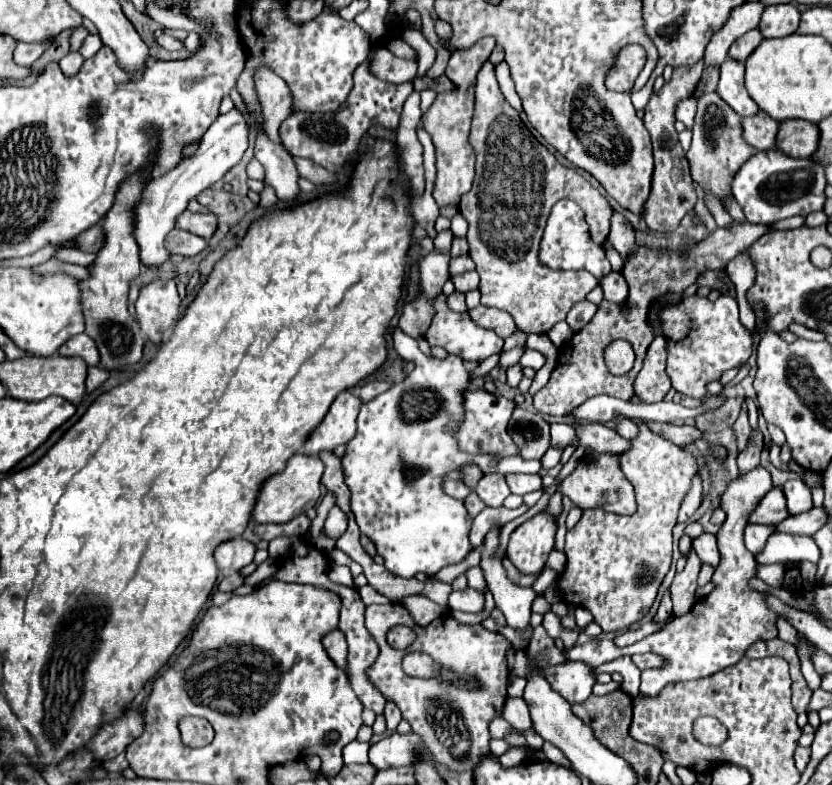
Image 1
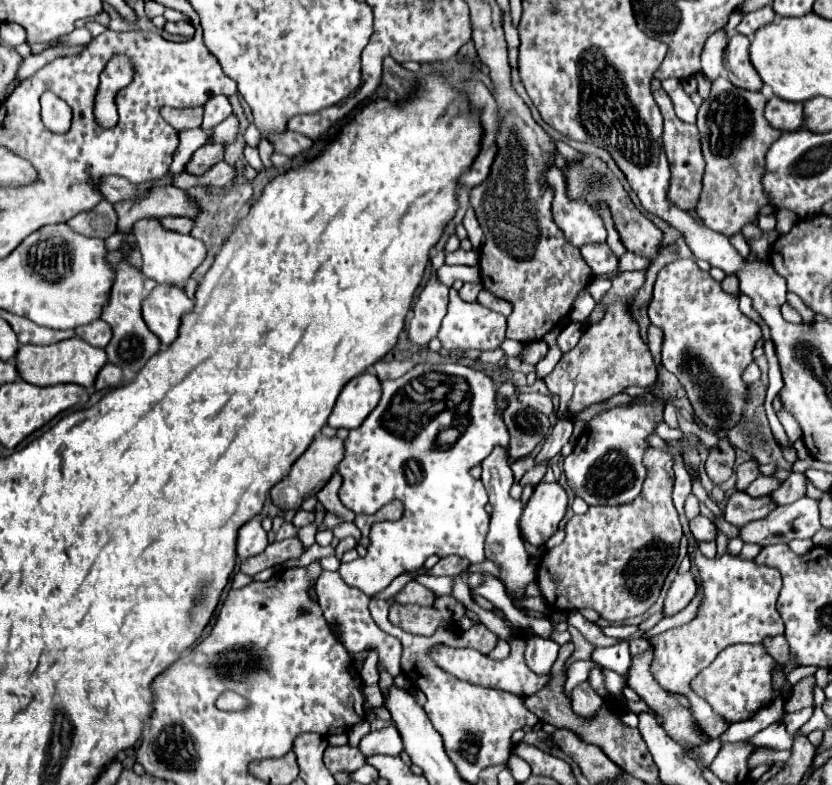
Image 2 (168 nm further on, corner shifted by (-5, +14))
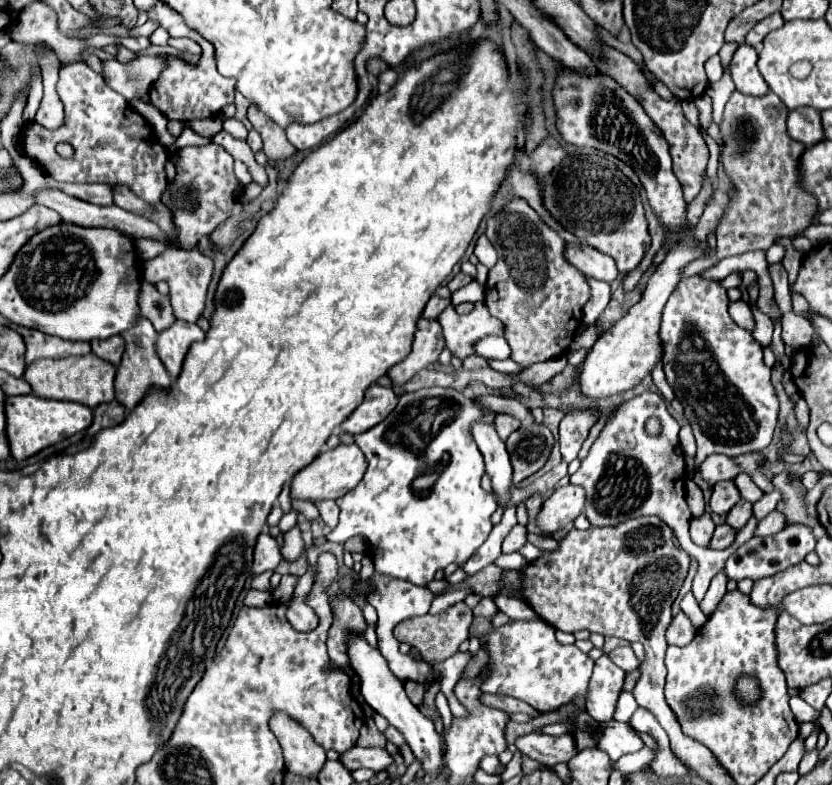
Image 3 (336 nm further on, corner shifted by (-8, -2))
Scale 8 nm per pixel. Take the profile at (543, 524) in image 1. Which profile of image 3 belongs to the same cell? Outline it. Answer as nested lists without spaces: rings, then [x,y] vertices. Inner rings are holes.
[[[567,484],[557,488],[541,506],[535,524],[545,536],[553,536],[557,530],[571,524],[583,512],[583,488]]]

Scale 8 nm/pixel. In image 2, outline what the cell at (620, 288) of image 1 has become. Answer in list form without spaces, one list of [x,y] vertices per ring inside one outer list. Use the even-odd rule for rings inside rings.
[[[606,242],[604,244],[584,244],[584,248],[580,248],[580,254],[584,256],[586,264],[592,268],[596,276],[610,274],[618,268],[618,258],[612,254]]]

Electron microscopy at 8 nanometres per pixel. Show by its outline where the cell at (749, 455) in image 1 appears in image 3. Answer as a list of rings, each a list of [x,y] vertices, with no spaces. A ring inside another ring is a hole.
[[[739,500],[731,510],[729,510],[729,514],[727,514],[727,524],[731,524],[733,528],[737,528],[737,530],[741,530],[743,526],[745,526],[745,522],[749,520],[749,516],[751,516],[751,502],[747,502],[747,500]]]

